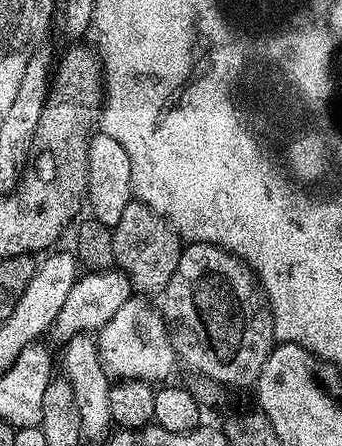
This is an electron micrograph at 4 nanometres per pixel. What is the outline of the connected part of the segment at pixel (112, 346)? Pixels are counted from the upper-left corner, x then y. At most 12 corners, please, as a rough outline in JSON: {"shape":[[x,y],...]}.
{"shape":[[129,298],[95,341],[110,379],[161,384],[178,365],[160,309]]}

